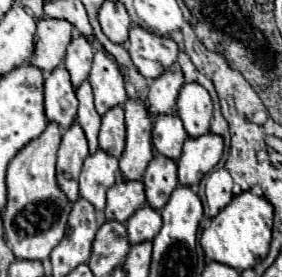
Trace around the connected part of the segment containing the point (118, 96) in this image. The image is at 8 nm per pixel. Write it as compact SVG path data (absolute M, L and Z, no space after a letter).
M98 45L94 51L94 61L88 81L92 83L96 111L100 115L104 115L110 107L122 105L126 101L126 87L120 67L114 61L114 57L106 53L102 45Z

